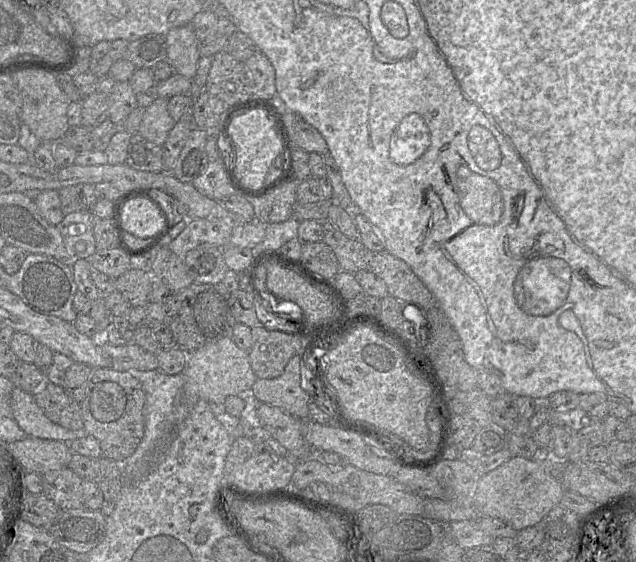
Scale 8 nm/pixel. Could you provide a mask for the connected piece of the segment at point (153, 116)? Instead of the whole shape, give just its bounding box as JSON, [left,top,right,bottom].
[137,97,175,146]

